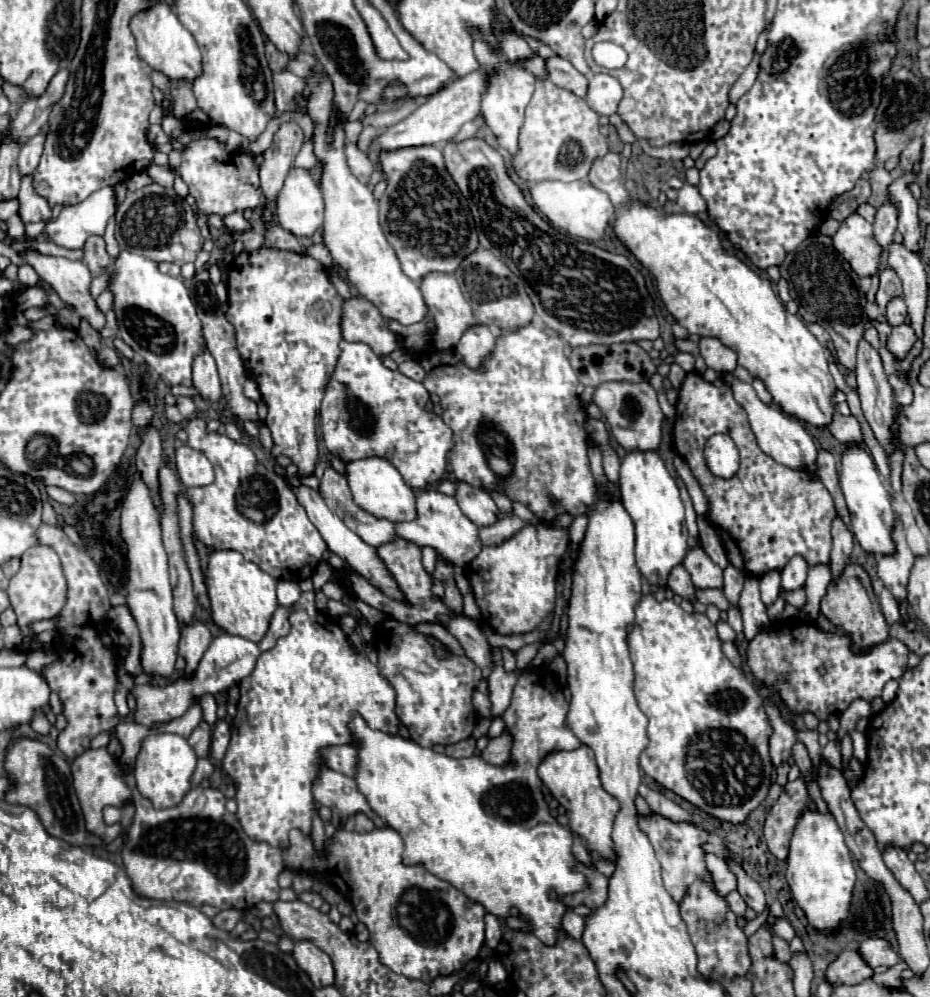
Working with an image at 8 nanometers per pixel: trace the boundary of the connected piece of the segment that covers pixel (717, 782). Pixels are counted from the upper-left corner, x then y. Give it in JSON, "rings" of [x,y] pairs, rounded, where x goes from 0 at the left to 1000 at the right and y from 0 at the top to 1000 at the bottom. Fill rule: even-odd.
{"rings":[[[701,596],[690,598],[684,608],[682,632],[675,636],[677,658],[684,674],[682,696],[686,710],[697,718],[697,748],[688,756],[695,778],[714,790],[744,804],[753,812],[778,824],[798,826],[826,798],[830,764],[826,740],[830,728],[824,718],[822,702],[800,680],[800,676],[776,656],[770,628],[759,616],[738,616],[725,602],[708,604]]]}

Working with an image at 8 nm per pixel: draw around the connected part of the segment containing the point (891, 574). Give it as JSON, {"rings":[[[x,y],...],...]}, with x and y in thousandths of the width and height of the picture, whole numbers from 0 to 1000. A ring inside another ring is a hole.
{"rings":[[[963,524],[961,530],[961,542],[963,542],[963,556],[959,558],[944,558],[944,580],[951,584],[951,588],[961,596],[966,604],[974,604],[976,592],[976,578],[983,568],[983,556],[974,546],[972,530],[968,524]]]}

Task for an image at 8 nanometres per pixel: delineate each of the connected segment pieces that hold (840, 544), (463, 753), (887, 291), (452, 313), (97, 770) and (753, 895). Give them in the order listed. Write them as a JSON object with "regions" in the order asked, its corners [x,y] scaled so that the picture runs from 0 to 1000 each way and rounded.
{"regions":[[[[899,518],[895,522],[895,540],[897,540],[897,548],[895,548],[895,556],[892,556],[895,578],[903,578],[908,568],[914,564],[914,554],[916,554],[916,546],[918,546],[918,538],[903,518]]],[[[501,740],[480,750],[480,758],[486,758],[486,760],[503,760],[508,756],[512,756],[512,740]]],[[[953,269],[946,273],[946,289],[942,293],[942,305],[946,307],[946,311],[953,309],[953,305],[963,299],[970,297],[970,287],[968,287],[968,279],[963,277],[961,271]]],[[[460,275],[460,277],[454,279],[452,291],[456,295],[456,301],[458,301],[458,305],[462,309],[462,315],[467,319],[467,325],[469,325],[465,349],[467,351],[484,351],[484,349],[488,349],[492,345],[492,341],[497,339],[499,331],[503,331],[505,327],[512,325],[508,309],[501,303],[501,299],[497,297],[497,291],[495,291],[490,279],[482,277],[482,275]]],[[[105,750],[105,752],[92,752],[90,756],[86,756],[80,764],[77,764],[77,780],[80,780],[80,792],[82,798],[86,802],[90,820],[92,820],[92,830],[101,837],[105,837],[112,845],[120,845],[127,837],[129,837],[129,828],[114,828],[110,822],[110,810],[112,808],[129,808],[133,804],[142,802],[142,794],[140,790],[133,786],[133,780],[129,776],[129,768],[125,766],[125,760],[120,760],[116,756],[114,750]]],[[[783,865],[783,869],[785,869],[785,873],[791,877],[791,881],[794,881],[794,895],[796,895],[796,899],[800,901],[800,905],[802,905],[813,917],[819,917],[819,915],[824,913],[824,899],[822,899],[817,887],[815,887],[813,883],[809,883],[809,881],[800,875],[800,871],[798,871],[796,867]]]]}

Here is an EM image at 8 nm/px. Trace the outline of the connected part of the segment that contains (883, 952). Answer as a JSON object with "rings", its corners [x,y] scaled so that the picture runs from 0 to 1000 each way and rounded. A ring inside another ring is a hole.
{"rings":[[[933,941],[925,947],[925,957],[927,961],[938,969],[961,969],[966,967],[970,961],[963,953],[959,953],[959,947],[953,945],[951,941]]]}

